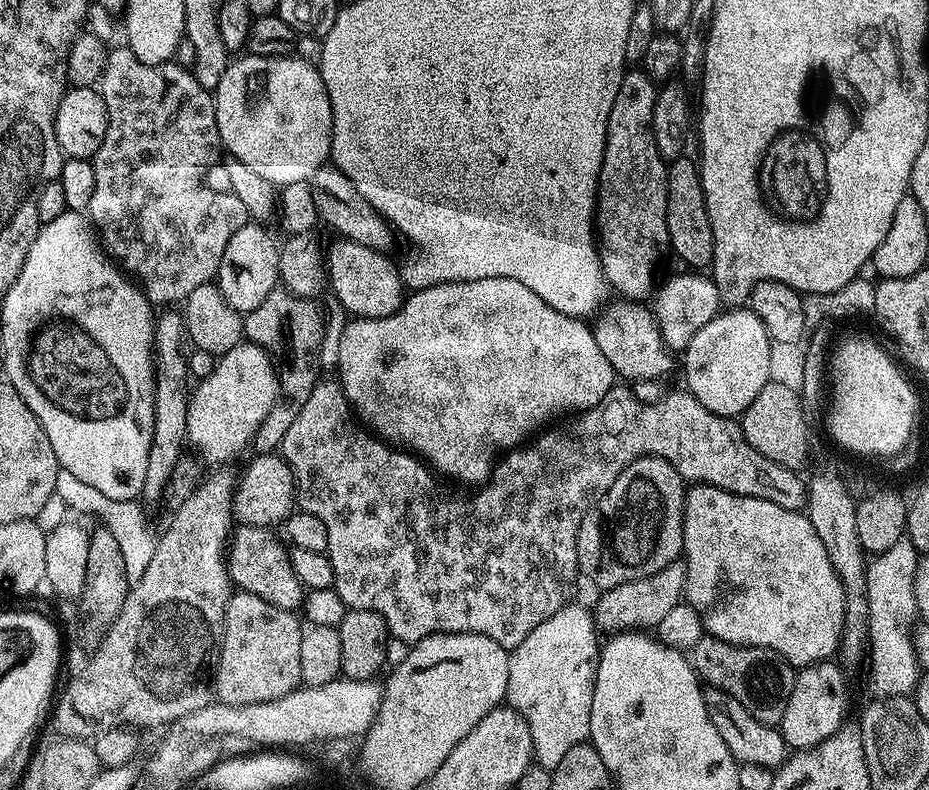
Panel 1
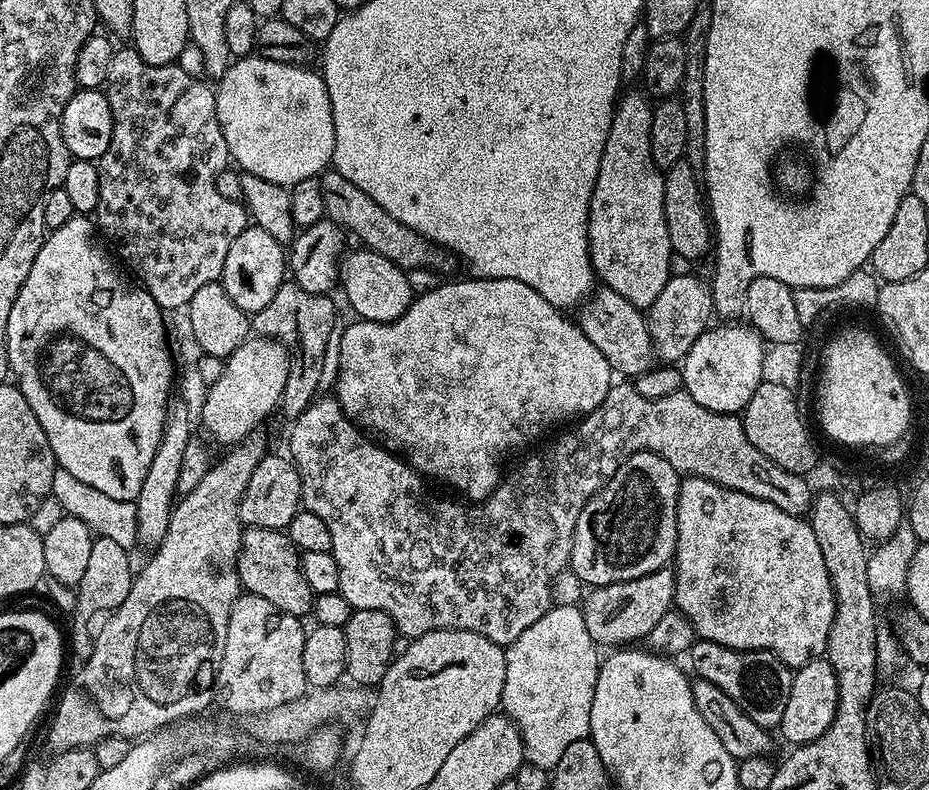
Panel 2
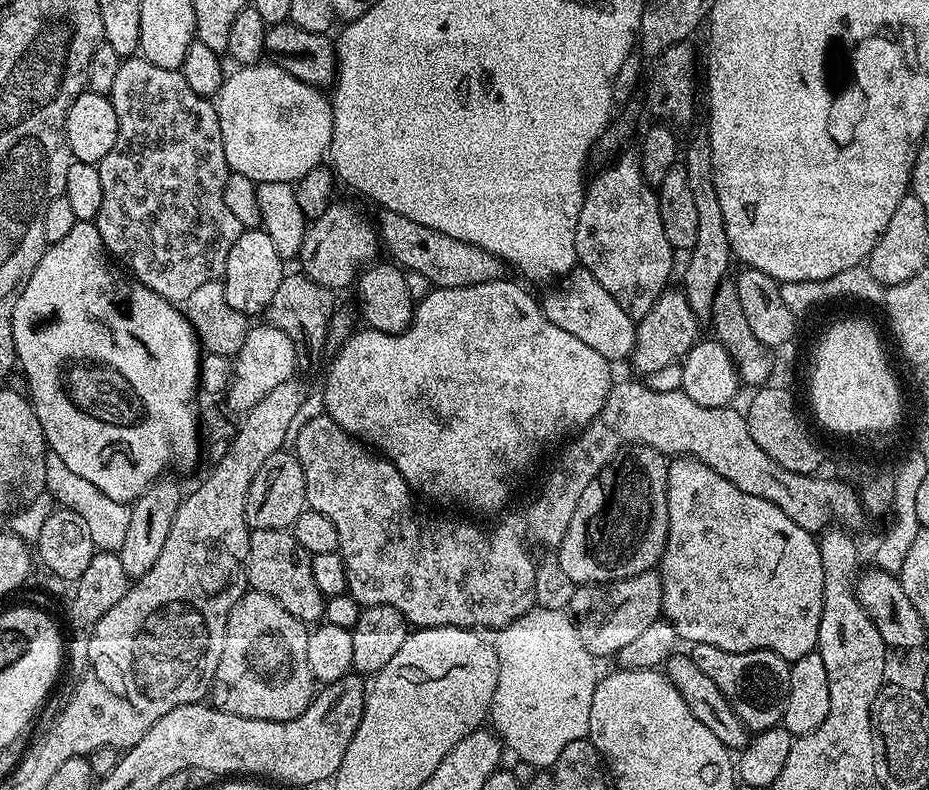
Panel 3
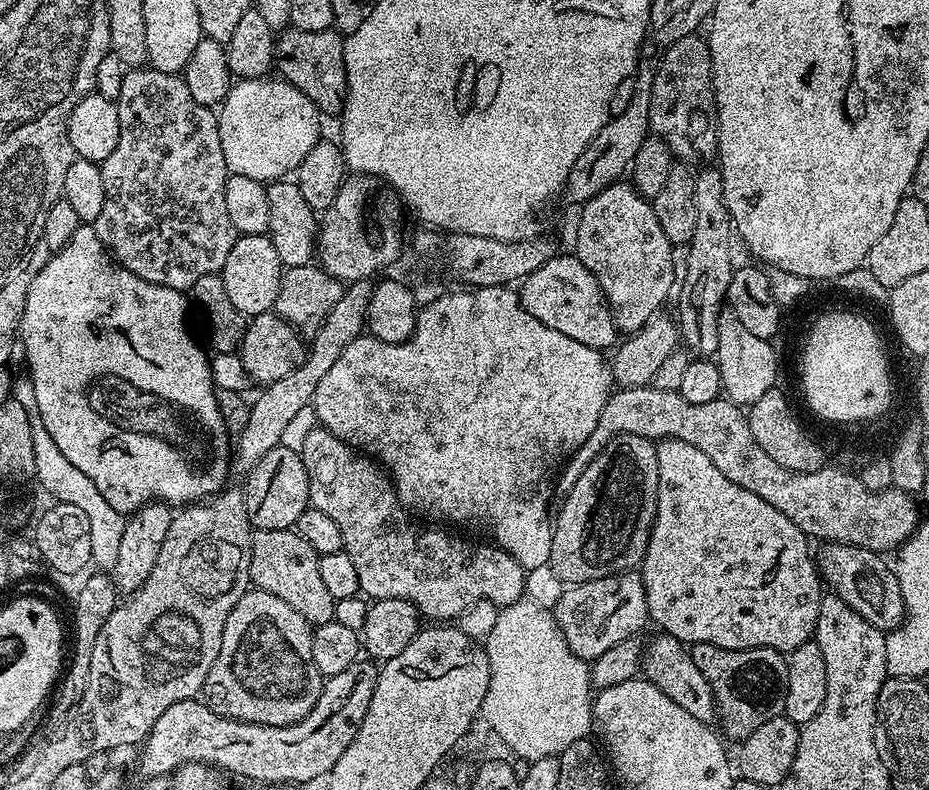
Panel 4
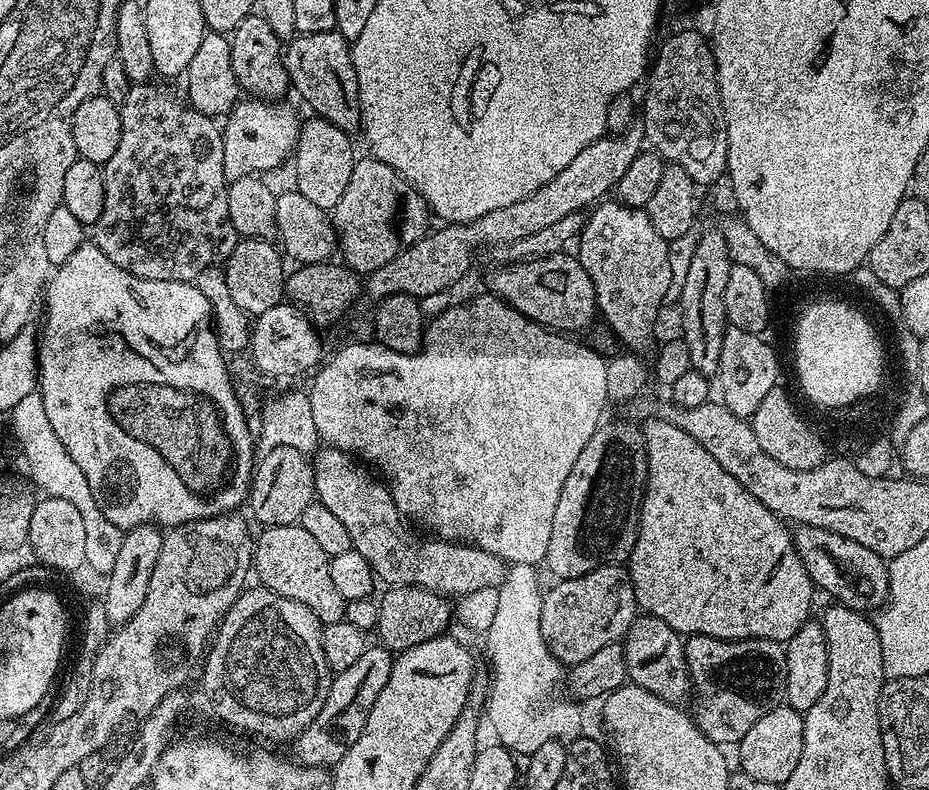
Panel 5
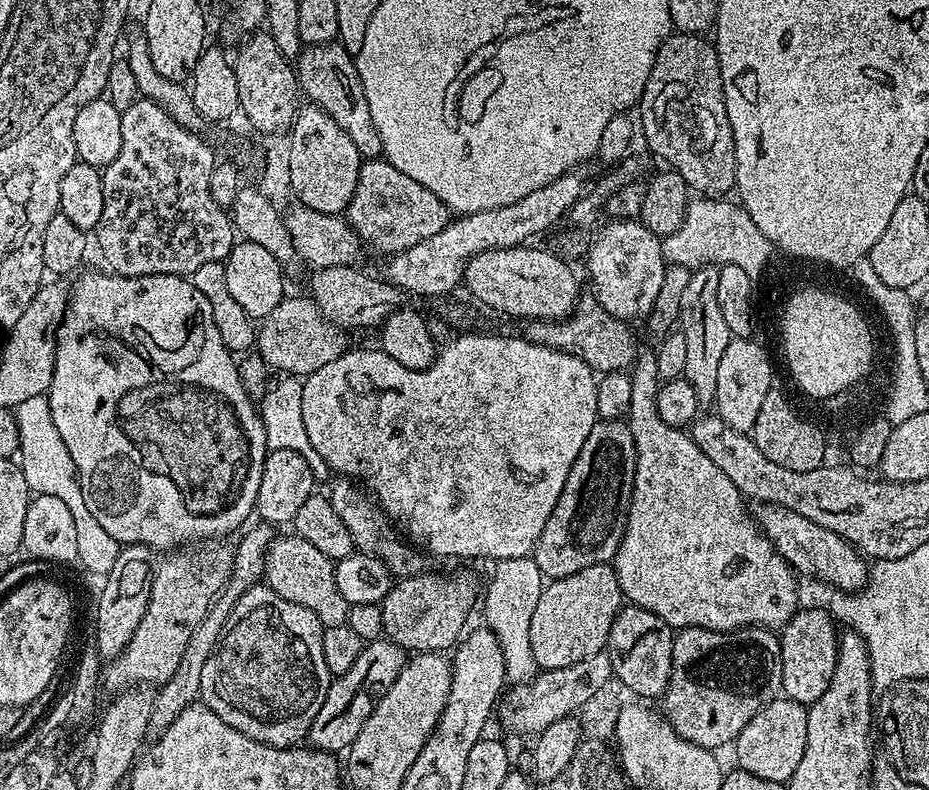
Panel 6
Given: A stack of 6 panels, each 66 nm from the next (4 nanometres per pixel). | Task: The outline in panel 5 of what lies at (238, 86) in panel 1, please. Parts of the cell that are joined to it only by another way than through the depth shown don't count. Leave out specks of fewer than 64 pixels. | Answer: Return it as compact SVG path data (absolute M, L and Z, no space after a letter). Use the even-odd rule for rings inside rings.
M244 98L237 103L236 107L232 109L231 112L228 113L226 119L222 124L222 135L224 141L222 142L222 166L224 167L224 178L225 181L231 182L233 180L237 180L238 178L242 178L243 176L251 176L253 174L268 174L264 172L268 172L271 170L275 164L280 164L284 159L291 157L293 153L296 151L296 143L298 142L298 138L300 137L300 125L302 123L301 117L296 117L296 112L292 108L276 108L280 106L273 106L271 103L265 102L259 98Z

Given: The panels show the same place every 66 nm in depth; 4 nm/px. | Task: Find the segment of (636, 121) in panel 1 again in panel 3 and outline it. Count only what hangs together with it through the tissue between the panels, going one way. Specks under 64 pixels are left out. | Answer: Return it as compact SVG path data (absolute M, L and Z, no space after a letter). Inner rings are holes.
M621 151L609 168L587 181L575 242L579 267L594 274L638 322L669 287L674 249L662 226L657 189L648 183L639 155L628 151Z

